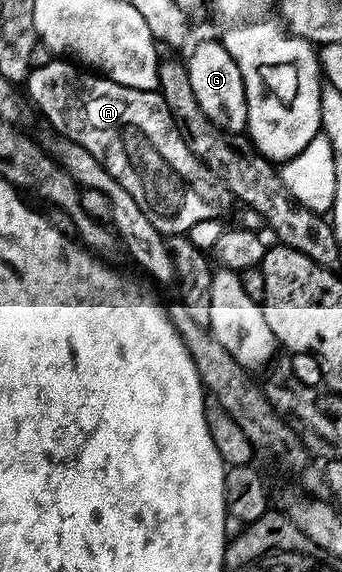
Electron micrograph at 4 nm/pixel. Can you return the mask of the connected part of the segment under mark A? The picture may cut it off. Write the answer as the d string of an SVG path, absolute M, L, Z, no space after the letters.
M61 57L38 62L30 70L23 87L29 90L29 99L41 110L42 117L58 131L56 134L91 153L91 157L101 163L115 182L127 189L127 193L131 193L135 205L147 213L147 221L151 221L151 225L155 225L161 235L168 237L186 234L199 221L220 220L223 216L221 214L229 206L234 206L233 195L225 184L214 177L211 169L207 169L207 165L203 165L195 153L191 153L160 90L144 91L124 87L106 79L104 74L82 69L76 62Z

